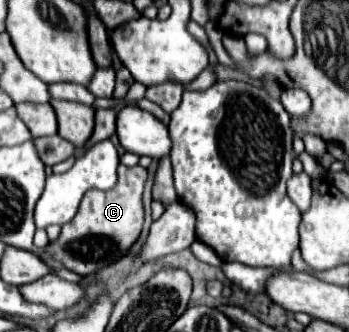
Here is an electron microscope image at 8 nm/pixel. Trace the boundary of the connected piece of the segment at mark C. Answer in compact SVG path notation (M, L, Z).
M118 167L118 185L110 191L88 191L82 197L80 209L76 217L62 227L62 235L58 241L50 243L46 251L66 269L78 275L92 275L102 267L108 267L122 259L130 247L140 237L144 225L144 207L142 207L142 191L146 185L146 169L136 167Z

